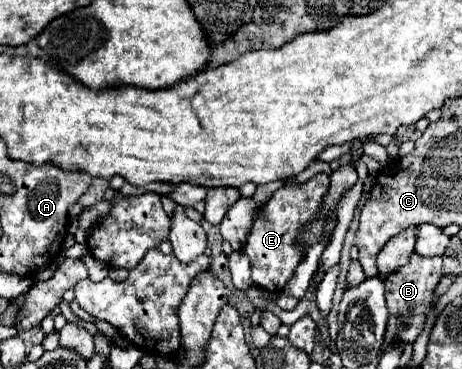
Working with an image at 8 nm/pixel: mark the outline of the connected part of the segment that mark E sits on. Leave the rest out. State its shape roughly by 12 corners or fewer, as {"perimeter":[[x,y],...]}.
{"perimeter":[[330,177],[280,187],[242,251],[254,285],[280,293],[304,257],[294,247]]}

